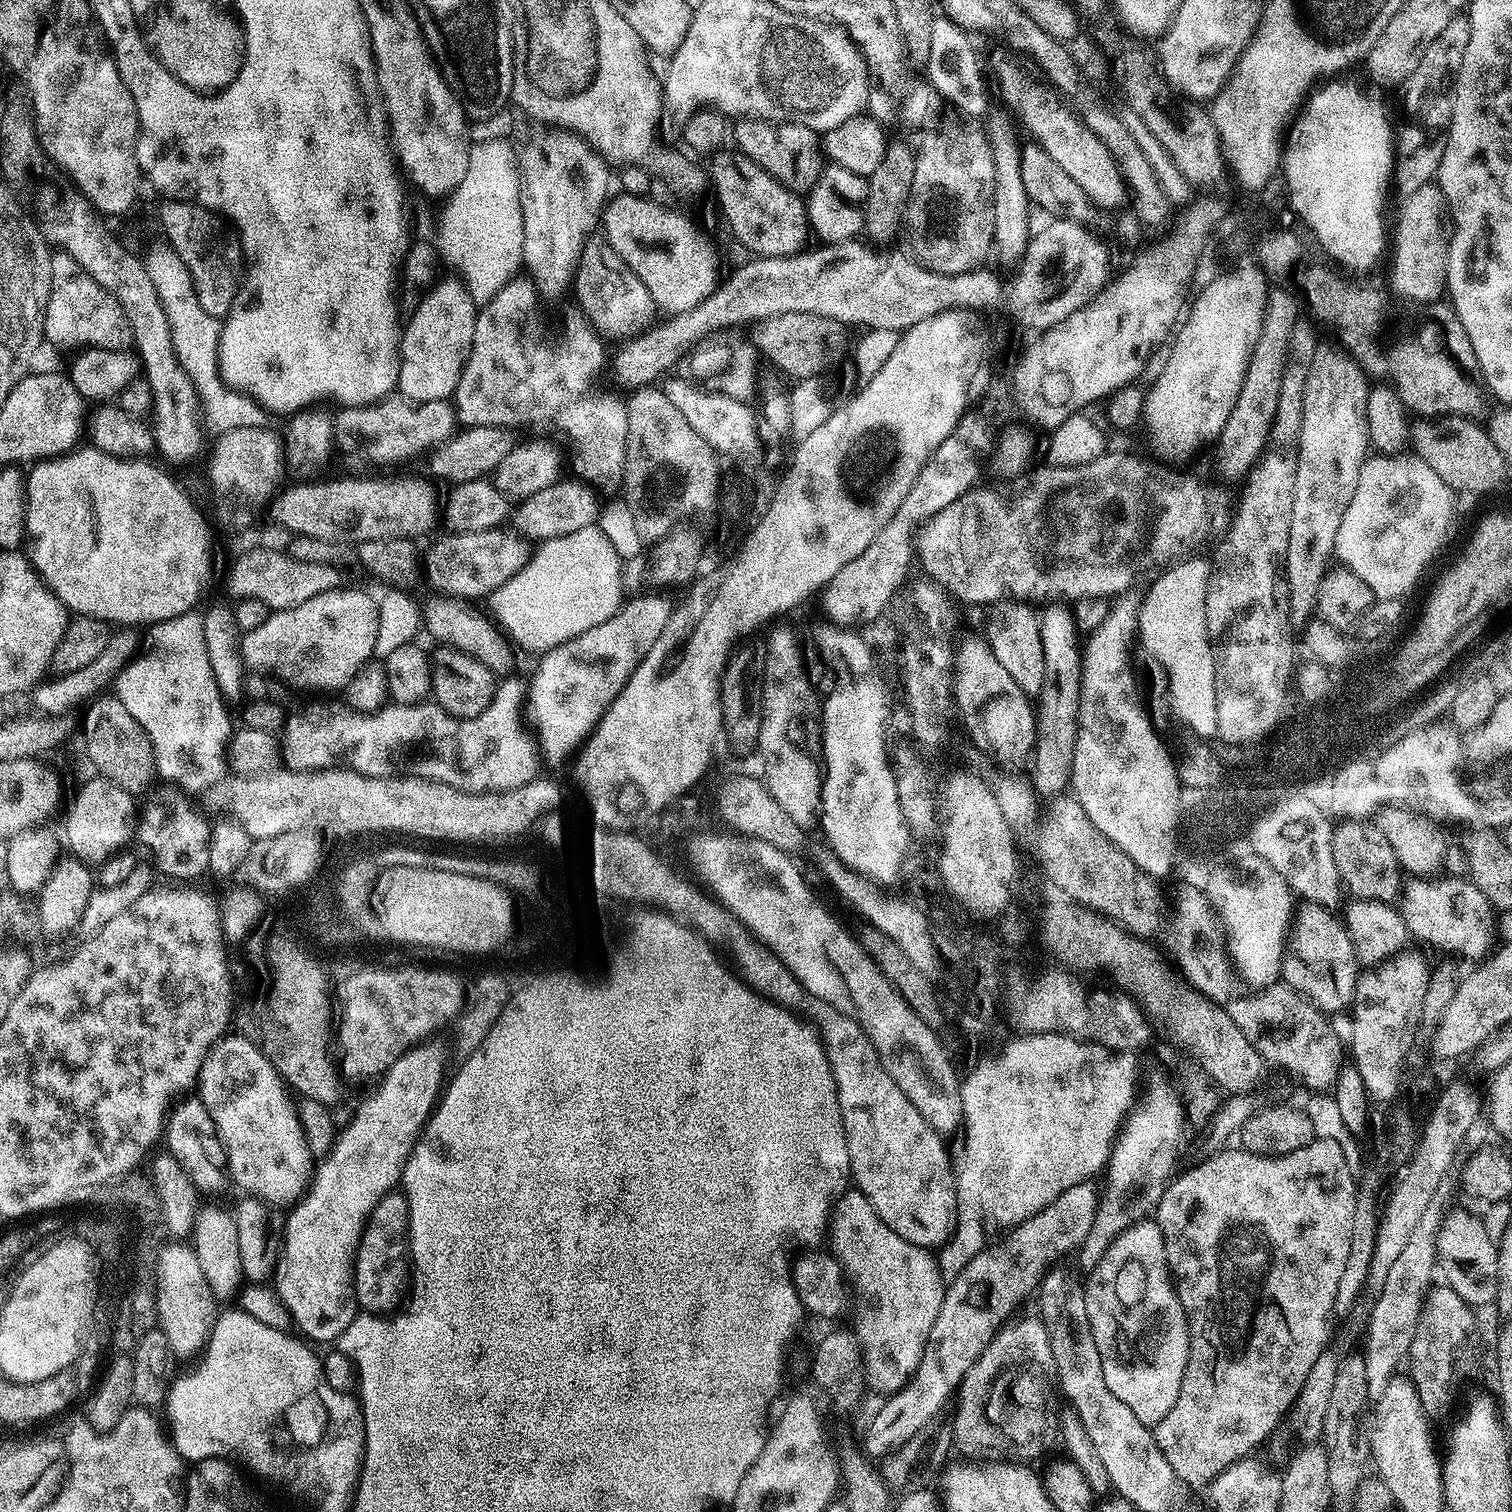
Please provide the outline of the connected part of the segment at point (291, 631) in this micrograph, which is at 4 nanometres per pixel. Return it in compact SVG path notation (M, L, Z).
M347 586L339 587L333 592L320 594L318 598L310 598L310 602L304 602L302 606L294 606L293 608L278 608L269 611L266 622L262 622L262 626L243 633L240 638L240 653L244 659L244 666L248 672L257 672L259 676L271 678L273 681L281 680L284 684L293 684L296 688L309 688L312 692L336 692L339 693L350 682L350 678L354 678L354 674L358 674L358 670L362 670L364 664L369 663L374 656L374 642L378 642L378 622L380 621L380 606L377 597L372 597L368 592L362 592L358 588L347 588Z

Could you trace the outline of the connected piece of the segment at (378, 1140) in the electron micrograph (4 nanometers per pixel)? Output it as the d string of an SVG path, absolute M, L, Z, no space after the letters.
M421 1042L410 1051L402 1053L388 1067L388 1071L379 1077L377 1084L380 1085L357 1106L352 1121L345 1128L343 1125L339 1129L336 1143L332 1145L327 1156L315 1165L308 1191L287 1213L284 1242L280 1245L280 1260L276 1263L274 1287L280 1295L280 1301L292 1315L292 1324L300 1327L299 1331L309 1341L334 1342L358 1314L356 1281L352 1279L352 1271L356 1268L356 1251L364 1228L374 1206L378 1206L384 1195L401 1183L408 1155L420 1139L420 1133L424 1131L424 1125L437 1107L446 1084L444 1048L440 1044L432 1043Z

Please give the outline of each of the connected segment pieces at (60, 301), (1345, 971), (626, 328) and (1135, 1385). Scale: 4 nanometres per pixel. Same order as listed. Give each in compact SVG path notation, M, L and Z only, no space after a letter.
M52 252L50 274L52 285L44 306L44 340L47 343L71 350L101 348L111 352L125 351L132 344L132 331L120 303L98 286L98 282L94 282L94 278L90 278L68 252Z
M1309 903L1306 908L1298 912L1294 920L1294 927L1290 932L1290 939L1286 944L1282 976L1292 987L1303 992L1321 1012L1333 1014L1343 1008L1351 1009L1357 999L1357 984L1362 975L1362 965L1356 956L1356 946L1348 933L1345 921L1339 920L1335 911L1328 911L1317 904Z
M596 234L586 241L576 267L574 293L579 311L589 324L602 336L638 336L653 323L652 315L658 312L656 304L650 298L650 290L642 286L642 278L622 262L622 258L610 246L603 235Z
M1155 1219L1141 1220L1139 1224L1135 1224L1133 1228L1128 1228L1127 1231L1122 1233L1109 1246L1102 1262L1099 1263L1098 1267L1087 1279L1084 1293L1086 1294L1086 1302L1088 1303L1088 1313L1090 1314L1090 1322L1092 1323L1094 1342L1098 1345L1098 1354L1102 1354L1102 1374L1106 1374L1106 1386L1110 1386L1110 1394L1114 1394L1114 1398L1122 1398L1122 1402L1126 1402L1126 1406L1130 1406L1130 1410L1134 1410L1135 1416L1143 1424L1155 1426L1158 1422L1162 1422L1162 1418L1166 1418L1166 1414L1170 1414L1170 1410L1174 1407L1174 1402L1178 1402L1178 1390L1182 1390L1182 1378L1184 1377L1186 1362L1190 1354L1188 1315L1184 1313L1180 1296L1176 1292L1172 1271L1168 1269L1168 1258L1166 1256L1164 1239L1162 1238L1162 1230L1156 1225Z

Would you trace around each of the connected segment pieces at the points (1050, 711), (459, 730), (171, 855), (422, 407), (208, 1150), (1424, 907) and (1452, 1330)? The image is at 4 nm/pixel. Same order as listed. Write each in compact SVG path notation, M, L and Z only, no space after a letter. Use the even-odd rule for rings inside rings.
M1048 606L1043 609L1040 618L1040 633L1042 634L1042 650L1044 651L1044 675L1046 677L1038 697L1038 747L1034 753L1035 759L1040 759L1044 765L1036 772L1034 788L1041 797L1056 798L1056 790L1064 784L1068 773L1070 758L1076 753L1076 730L1080 719L1080 693L1082 691L1082 656L1080 660L1080 640L1076 637L1076 620L1067 612L1064 606Z
M504 678L497 683L491 708L478 714L478 718L473 720L459 720L457 716L442 711L435 702L389 703L377 712L359 712L343 702L308 704L285 719L282 735L278 740L283 767L293 772L319 772L339 766L358 776L379 778L416 776L412 778L420 782L445 784L457 788L460 792L477 794L513 792L541 775L542 752L537 741L535 739L532 741L531 734L524 729L524 720L520 717L520 711L524 708L525 681L523 684L520 680L508 679L512 678ZM488 736L492 736L492 756L484 753Z
M175 786L162 787L151 789L150 797L156 805L139 813L138 840L140 836L141 842L148 847L151 863L159 875L161 872L172 880L196 880L208 872L210 820L191 804L193 801L188 793Z
M399 394L385 396L383 400L377 400L375 404L344 406L339 411L339 446L341 444L348 452L357 452L362 459L369 460L372 464L400 464L403 460L412 460L415 456L422 455L423 452L425 454L431 453L453 435L458 424L453 405L448 400L435 400L434 402L417 404L411 400L405 400Z
M192 1094L187 1098L177 1099L172 1104L162 1136L165 1141L168 1139L167 1153L184 1167L188 1177L196 1183L197 1189L220 1188L224 1180L226 1184L224 1143L217 1136L214 1118L210 1118L210 1110L206 1110L199 1095Z
M1451 876L1441 878L1412 878L1404 886L1400 913L1409 935L1452 952L1456 954L1455 957L1476 960L1472 962L1483 961L1493 951L1494 936L1498 934L1496 909L1470 879Z
M1432 1286L1428 1290L1406 1357L1407 1375L1418 1390L1424 1413L1430 1418L1442 1415L1451 1406L1452 1399L1460 1388L1459 1380L1467 1378L1468 1371L1472 1368L1472 1360L1468 1357L1468 1343L1476 1328L1473 1305L1462 1302L1462 1298L1454 1294L1454 1290L1446 1286L1439 1287Z

